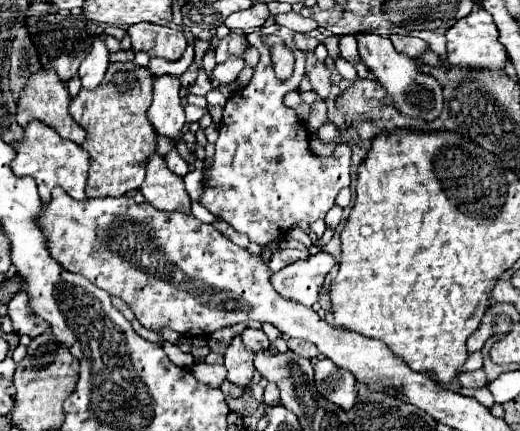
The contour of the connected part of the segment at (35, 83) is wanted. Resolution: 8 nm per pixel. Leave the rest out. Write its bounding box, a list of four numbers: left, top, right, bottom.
[18,69,86,143]

